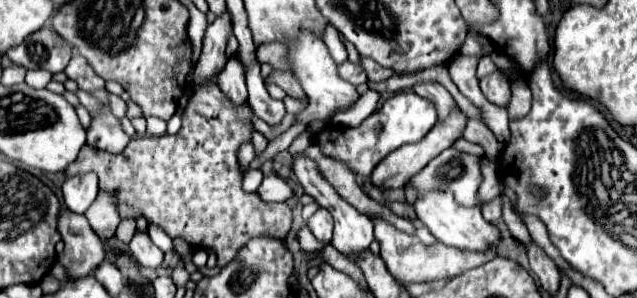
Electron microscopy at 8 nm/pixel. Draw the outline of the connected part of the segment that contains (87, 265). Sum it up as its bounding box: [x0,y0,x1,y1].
[57,209,105,279]

